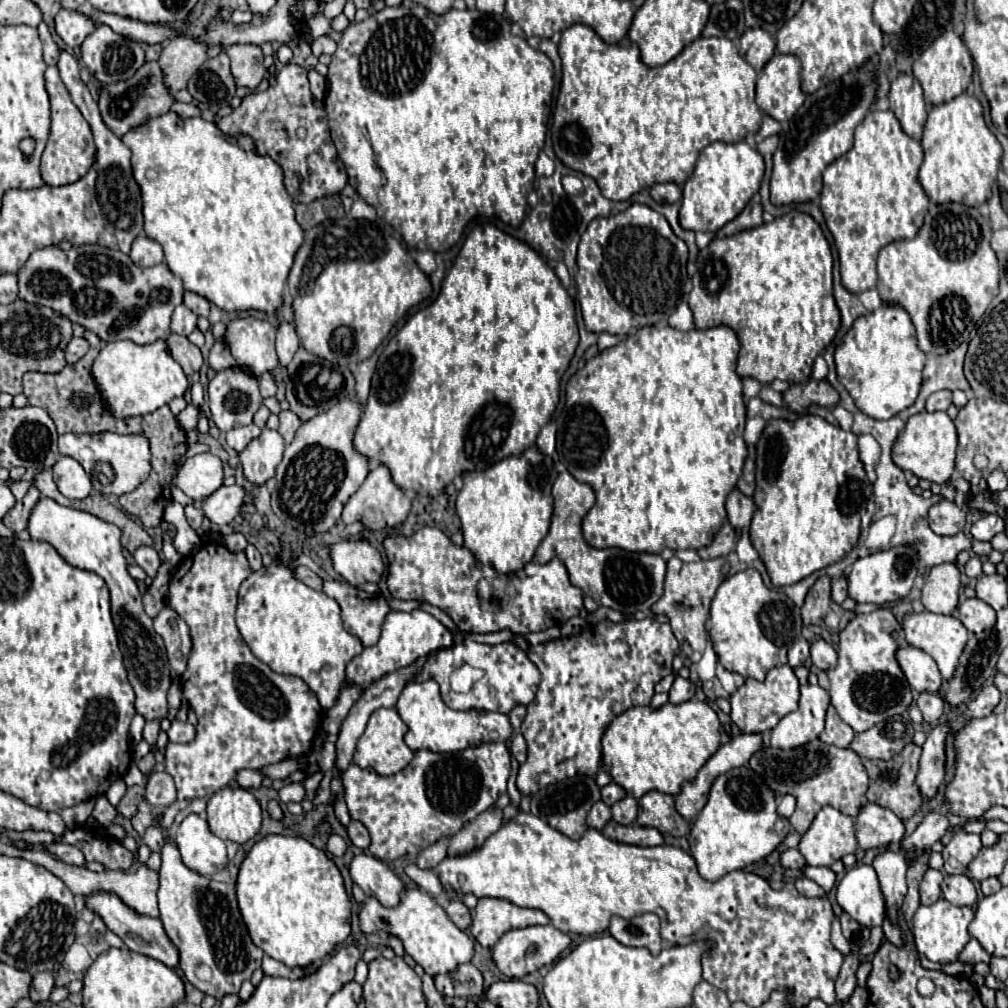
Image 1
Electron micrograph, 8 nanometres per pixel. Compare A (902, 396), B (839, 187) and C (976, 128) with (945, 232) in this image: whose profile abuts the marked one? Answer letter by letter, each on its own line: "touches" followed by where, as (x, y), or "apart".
A: touches (912, 323)
B: touches (897, 241)
C: touches (954, 202)

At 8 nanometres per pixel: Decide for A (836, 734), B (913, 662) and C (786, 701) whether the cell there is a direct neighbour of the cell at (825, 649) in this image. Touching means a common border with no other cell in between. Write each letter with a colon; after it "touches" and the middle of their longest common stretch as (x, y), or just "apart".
A: apart
B: apart
C: apart

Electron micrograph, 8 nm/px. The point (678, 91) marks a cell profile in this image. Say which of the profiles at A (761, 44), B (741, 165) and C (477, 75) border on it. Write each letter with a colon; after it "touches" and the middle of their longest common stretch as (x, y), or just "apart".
A: touches (746, 60)
B: touches (703, 149)
C: touches (550, 115)

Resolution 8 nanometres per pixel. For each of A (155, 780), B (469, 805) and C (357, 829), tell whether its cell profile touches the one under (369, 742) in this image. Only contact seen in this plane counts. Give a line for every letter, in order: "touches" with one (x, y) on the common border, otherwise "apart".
A: apart
B: touches (379, 773)
C: apart

